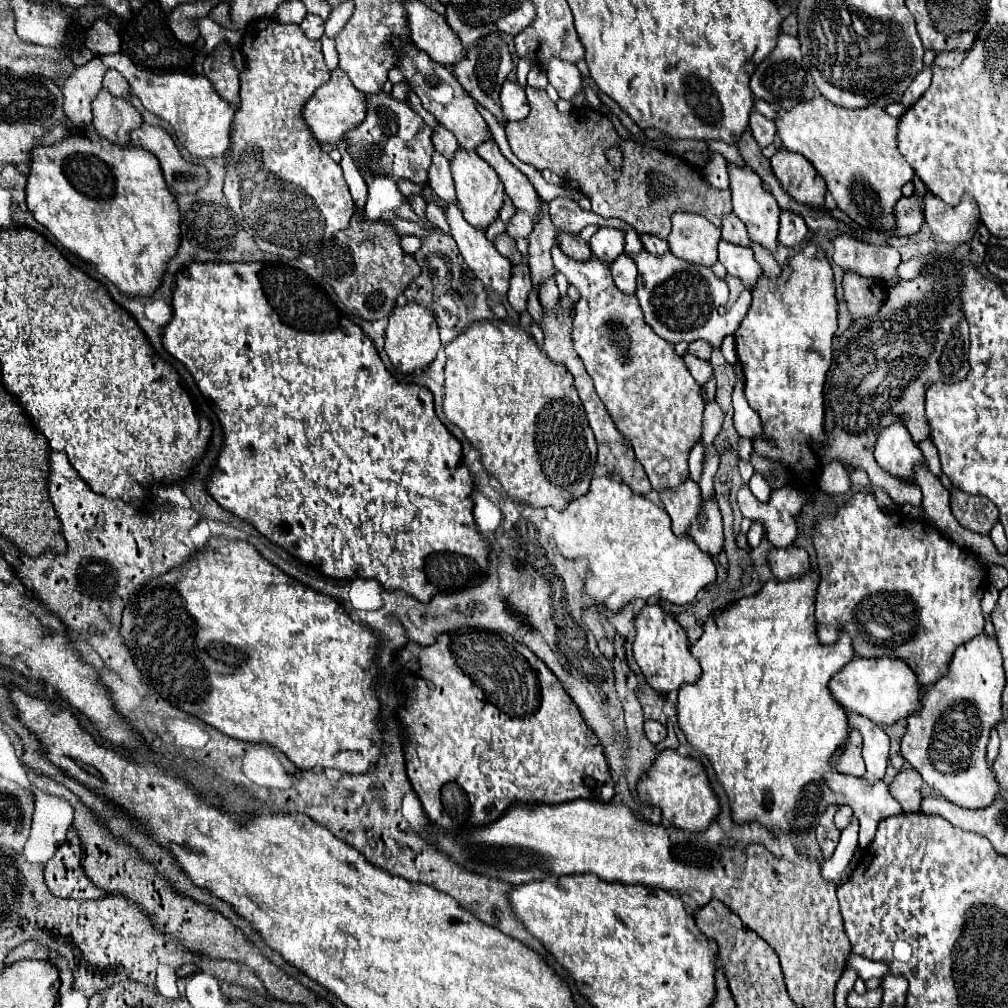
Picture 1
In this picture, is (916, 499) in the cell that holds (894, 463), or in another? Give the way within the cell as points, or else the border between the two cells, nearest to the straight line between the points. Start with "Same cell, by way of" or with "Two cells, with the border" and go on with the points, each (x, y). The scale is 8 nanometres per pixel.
Two cells, with the border (916, 484), (910, 484), (889, 475), (887, 471), (879, 467), (876, 458), (874, 458), (874, 448), (879, 433), (883, 429), (895, 424)

